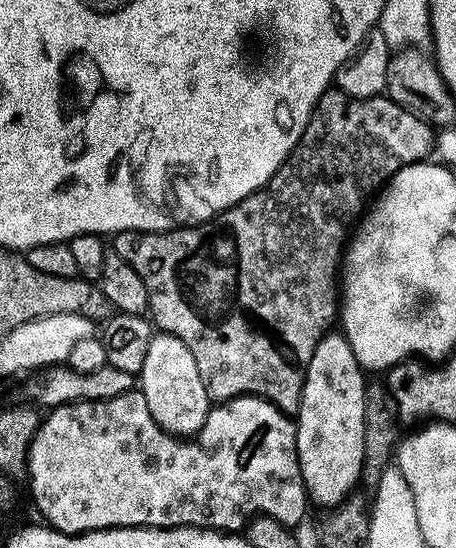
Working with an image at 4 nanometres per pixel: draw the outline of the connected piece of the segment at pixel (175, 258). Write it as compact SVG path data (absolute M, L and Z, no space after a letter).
M331 87L316 103L310 116L310 122L298 140L294 152L286 158L278 170L270 176L270 182L263 185L257 193L249 193L235 205L224 210L216 217L203 221L200 225L188 225L181 229L167 229L164 233L115 233L112 237L112 247L144 279L144 287L150 292L149 316L153 324L161 332L170 333L192 351L192 359L196 359L196 367L200 371L200 379L204 379L206 390L211 402L225 403L234 397L263 397L270 401L284 414L297 414L302 402L303 370L298 369L274 345L307 345L313 347L320 343L320 339L331 332L333 323L340 313L340 262L344 257L344 246L355 228L356 222L363 216L368 202L381 190L386 182L394 176L397 169L404 165L416 165L431 156L436 145L436 133L429 121L416 116L411 109L405 109L395 103L388 96L356 99L352 95L342 93L337 87Z

